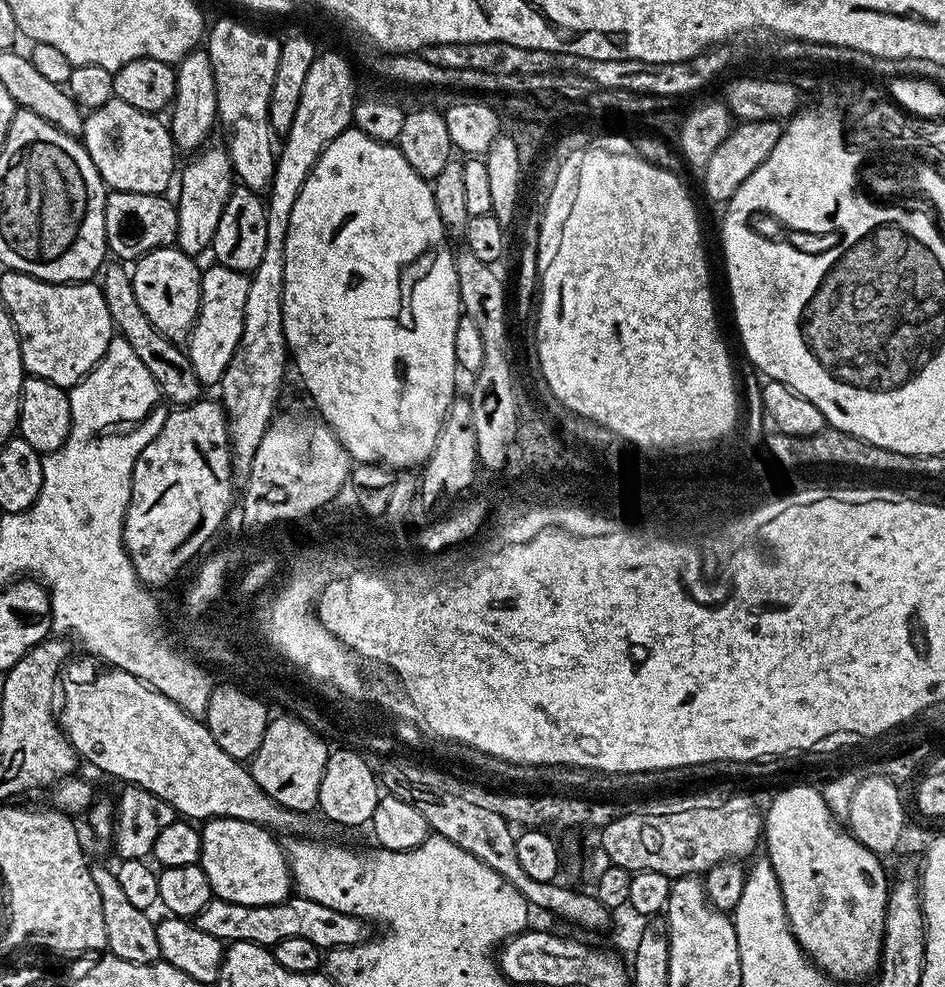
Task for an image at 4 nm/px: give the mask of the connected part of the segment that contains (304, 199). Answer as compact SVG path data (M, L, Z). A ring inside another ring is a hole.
M355 126L348 128L338 138L334 138L326 146L326 150L318 158L318 162L313 166L312 172L306 178L302 190L298 194L298 202L294 202L294 210L290 210L290 226L286 234L286 274L284 275L284 305L282 306L282 322L284 323L284 337L288 343L291 363L296 364L296 372L300 375L300 380L304 383L306 391L312 395L312 400L316 403L319 419L331 428L333 434L338 438L340 445L348 451L349 457L353 461L361 460L364 464L389 464L393 470L411 469L416 470L427 461L428 457L435 450L435 444L438 442L440 431L443 428L443 422L447 417L448 408L451 406L456 391L456 376L458 369L456 359L454 358L454 330L458 330L458 322L462 315L460 304L460 283L456 273L456 258L454 248L448 245L450 239L446 231L442 218L438 218L438 206L434 204L434 194L429 181L416 173L414 166L406 160L399 147L395 143L383 144L381 140L376 140L373 136L367 136L365 132L360 132Z

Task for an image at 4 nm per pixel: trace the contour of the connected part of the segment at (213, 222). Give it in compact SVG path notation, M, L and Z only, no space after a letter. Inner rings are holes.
M220 146L212 147L205 147L195 153L189 159L192 161L185 166L184 173L182 168L178 176L180 197L174 200L178 214L175 247L193 258L199 257L199 252L207 253L211 249L214 230L218 230L218 218L222 218L222 210L234 187L234 173L227 151Z

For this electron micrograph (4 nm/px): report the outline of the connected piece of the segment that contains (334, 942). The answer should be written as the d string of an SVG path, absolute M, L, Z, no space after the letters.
M299 894L289 895L280 904L266 906L242 906L238 902L214 898L198 913L194 923L206 934L214 934L214 938L225 942L237 940L265 946L274 946L282 942L282 938L306 938L321 950L331 950L362 944L370 936L369 925L357 916L330 910L330 906L322 906L322 902L314 902Z

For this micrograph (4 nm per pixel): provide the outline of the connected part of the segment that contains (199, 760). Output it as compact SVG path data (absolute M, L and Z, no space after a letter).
M80 654L77 660L72 658L65 663L58 688L64 691L64 705L58 708L60 729L71 742L77 757L81 761L89 760L98 771L125 780L125 785L150 790L150 794L162 798L162 802L192 822L234 818L257 824L276 834L311 833L308 832L312 828L311 815L278 806L278 802L274 802L274 798L267 796L258 782L254 782L251 771L241 761L230 758L230 754L214 742L214 734L210 734L203 719L184 712L177 704L170 702L170 698L143 680L134 678L134 674L126 674L126 670L105 664L91 654Z

